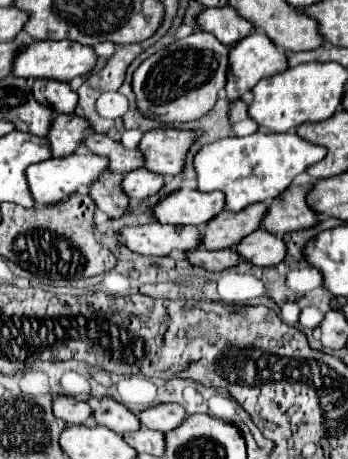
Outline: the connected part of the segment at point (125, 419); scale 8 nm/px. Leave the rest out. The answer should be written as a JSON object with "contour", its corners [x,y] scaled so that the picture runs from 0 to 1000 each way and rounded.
{"contour":[[[293,867],[293,885],[270,898],[270,915],[333,946],[362,946],[379,937],[402,937],[402,915],[368,889],[322,867]]]}

